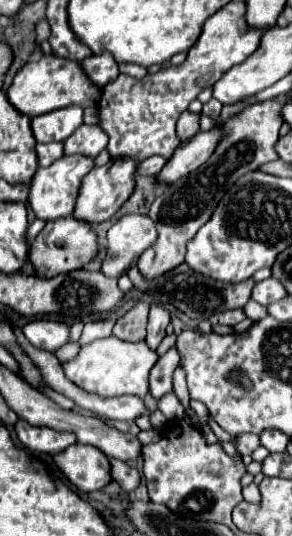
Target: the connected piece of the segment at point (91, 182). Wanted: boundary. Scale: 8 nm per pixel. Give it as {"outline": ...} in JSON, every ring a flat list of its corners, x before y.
{"outline":[[113,159,103,167,95,167,83,179,81,193,79,193,73,217,83,219,91,225,97,225,101,221,111,219,119,211,119,207,131,197,131,193,135,189,135,177,133,177,135,171,137,171,137,161,135,159]]}

